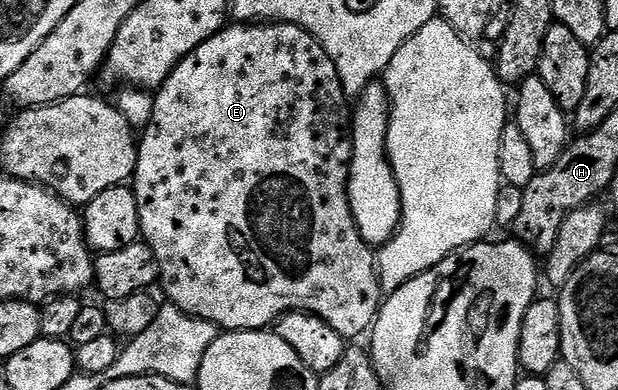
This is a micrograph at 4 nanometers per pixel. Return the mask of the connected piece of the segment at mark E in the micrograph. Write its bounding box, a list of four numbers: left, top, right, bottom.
[134,22,382,338]

